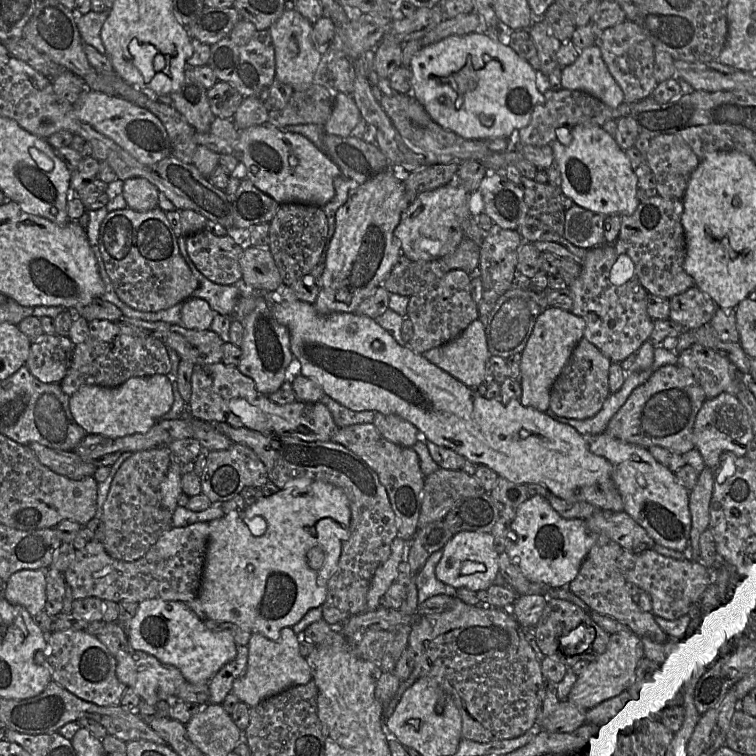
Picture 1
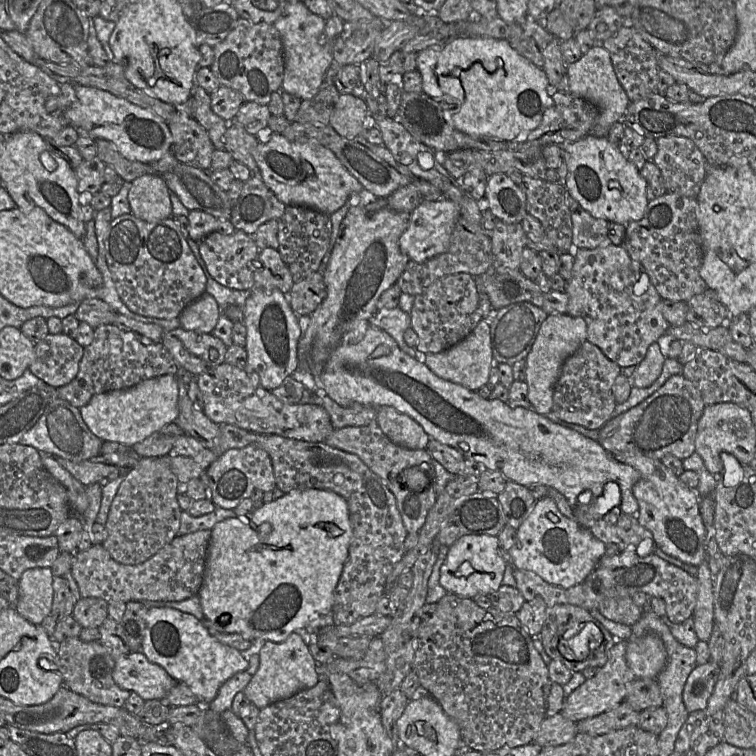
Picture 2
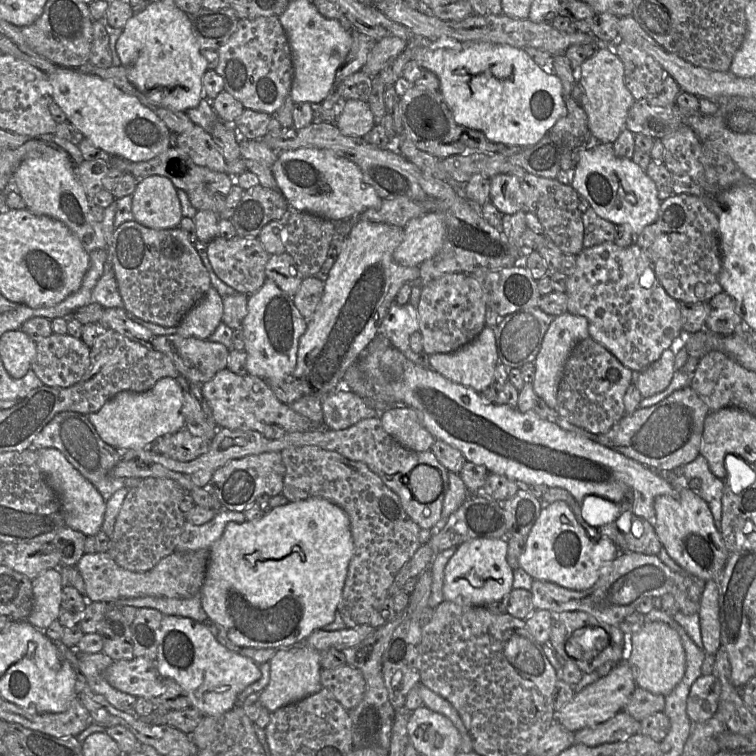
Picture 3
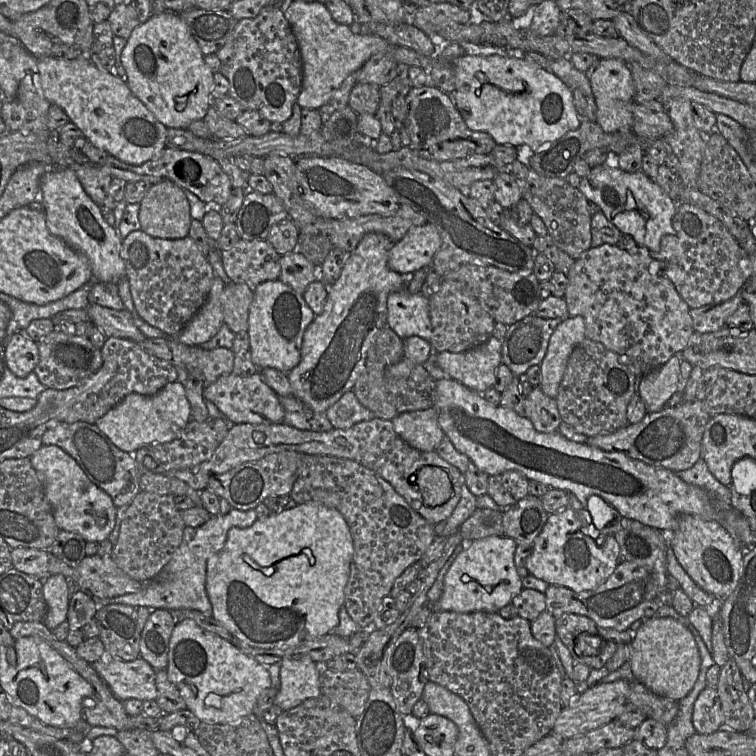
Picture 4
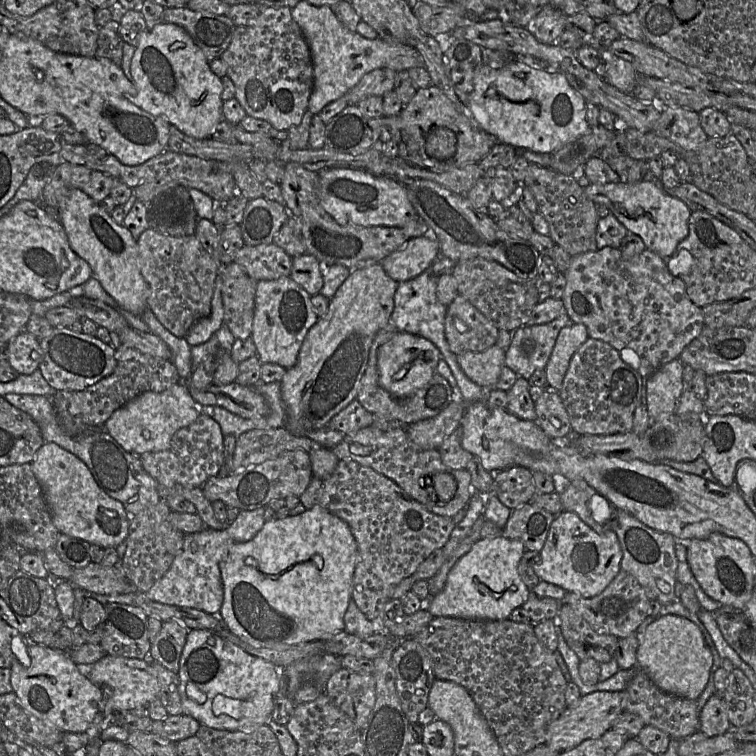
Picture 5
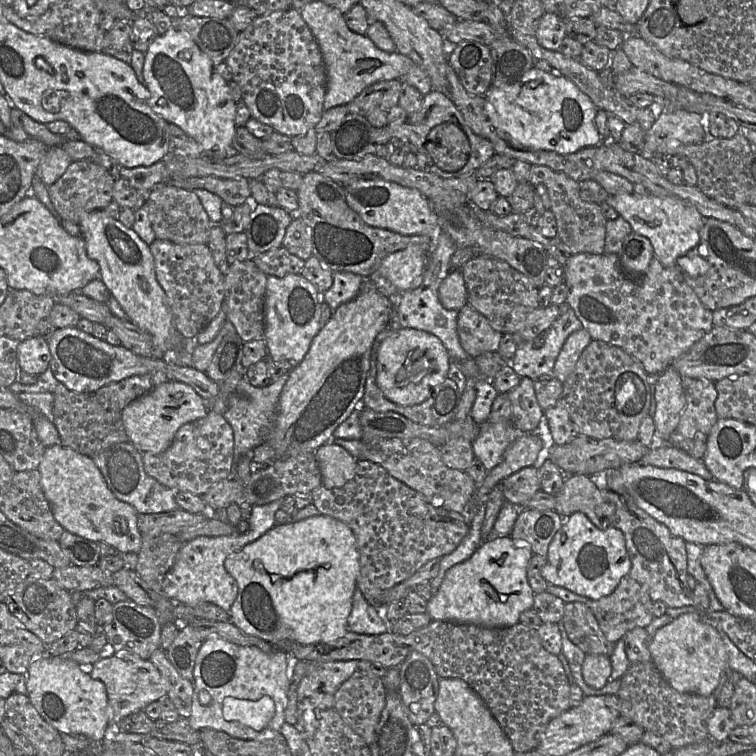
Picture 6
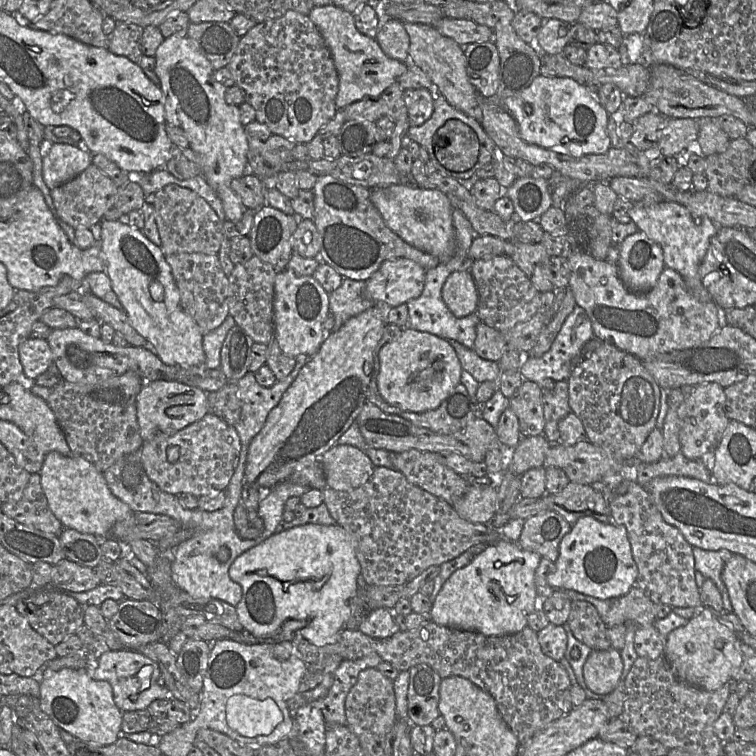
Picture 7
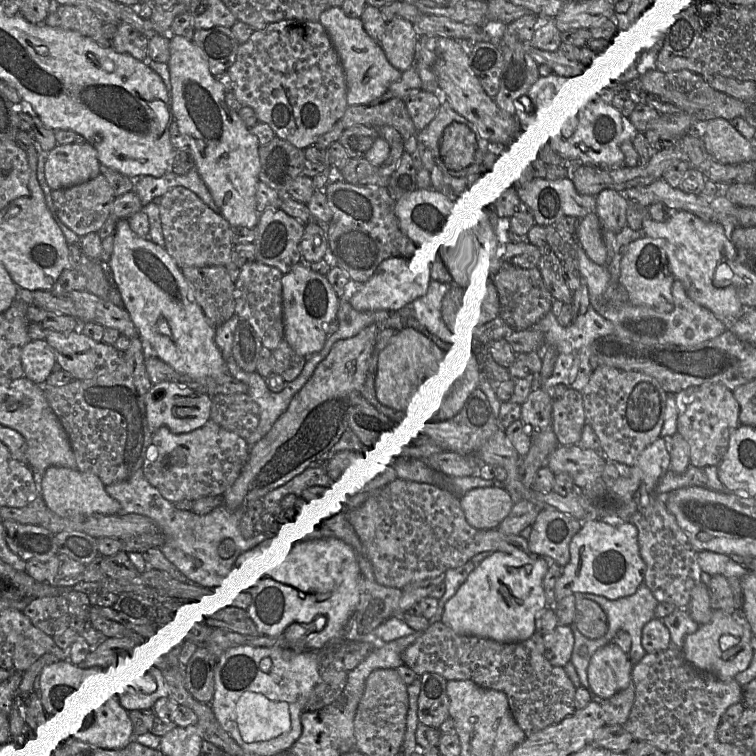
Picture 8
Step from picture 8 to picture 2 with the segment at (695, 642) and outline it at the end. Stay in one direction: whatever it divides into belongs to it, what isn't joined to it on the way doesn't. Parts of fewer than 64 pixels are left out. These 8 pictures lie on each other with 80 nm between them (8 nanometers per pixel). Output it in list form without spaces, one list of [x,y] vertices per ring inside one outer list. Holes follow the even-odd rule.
[[[655,634],[631,637],[627,641],[626,660],[639,678],[657,678],[667,661],[667,652],[662,639]]]

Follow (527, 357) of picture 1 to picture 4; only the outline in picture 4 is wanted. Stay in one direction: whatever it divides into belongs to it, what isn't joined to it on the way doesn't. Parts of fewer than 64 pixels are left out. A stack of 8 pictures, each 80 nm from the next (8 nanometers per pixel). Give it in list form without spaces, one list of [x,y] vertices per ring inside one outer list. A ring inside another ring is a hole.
[[[582,316],[568,317],[554,330],[547,353],[540,364],[539,387],[548,397],[557,397],[569,358],[575,347],[584,339],[586,339],[586,323]]]

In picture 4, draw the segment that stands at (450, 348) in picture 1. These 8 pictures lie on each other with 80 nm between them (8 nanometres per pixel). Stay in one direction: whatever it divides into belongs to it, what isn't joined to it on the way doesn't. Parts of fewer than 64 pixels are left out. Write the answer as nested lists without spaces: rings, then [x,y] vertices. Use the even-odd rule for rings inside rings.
[[[494,335],[486,342],[464,352],[439,352],[438,366],[475,392],[485,392],[496,380],[496,371],[502,363],[501,341]]]

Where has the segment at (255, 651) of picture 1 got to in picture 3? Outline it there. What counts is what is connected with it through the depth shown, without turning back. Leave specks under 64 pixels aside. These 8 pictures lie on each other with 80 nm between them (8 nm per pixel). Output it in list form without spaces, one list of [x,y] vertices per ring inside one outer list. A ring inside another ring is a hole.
[[[306,643],[287,649],[277,649],[269,661],[270,679],[259,695],[260,704],[270,712],[296,703],[322,689],[320,672],[322,670],[319,652]]]

